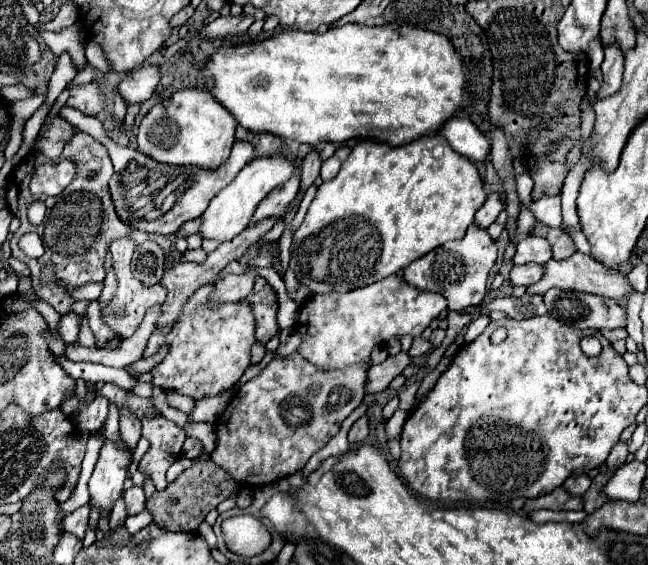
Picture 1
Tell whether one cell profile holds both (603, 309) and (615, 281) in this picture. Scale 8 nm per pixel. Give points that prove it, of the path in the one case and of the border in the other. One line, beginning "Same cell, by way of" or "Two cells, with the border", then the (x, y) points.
Two cells, with the border (597, 296), (602, 296), (606, 299), (618, 301)

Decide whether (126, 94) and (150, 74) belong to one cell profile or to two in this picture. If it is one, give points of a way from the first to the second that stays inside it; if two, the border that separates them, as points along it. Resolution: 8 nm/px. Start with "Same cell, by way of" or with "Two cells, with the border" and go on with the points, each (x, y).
Same cell, by way of (142, 89)

